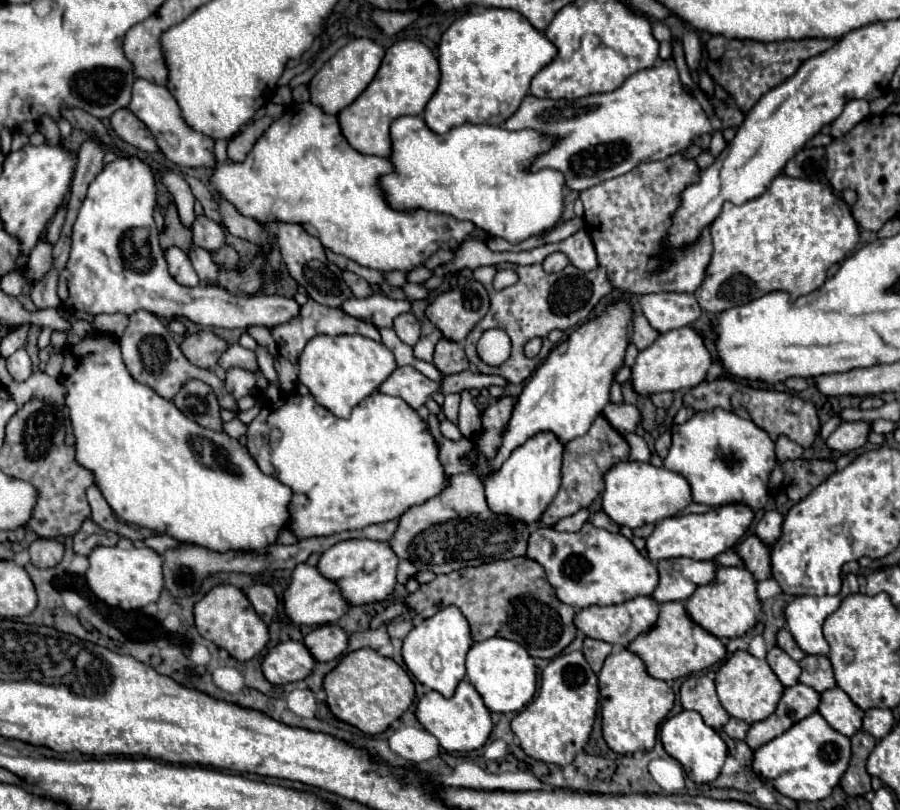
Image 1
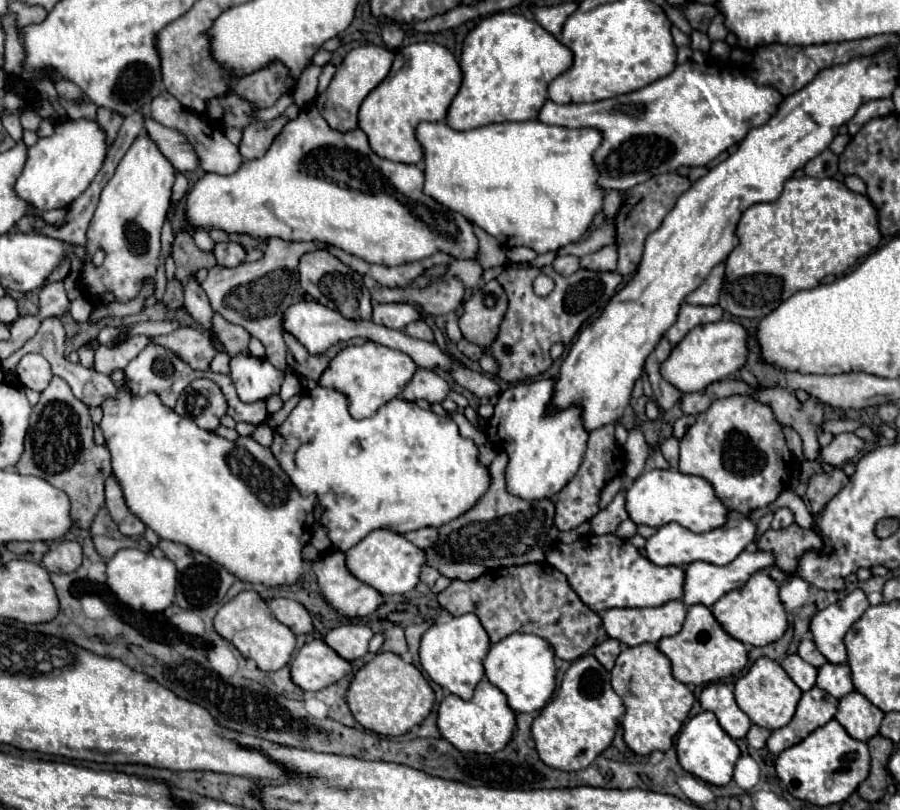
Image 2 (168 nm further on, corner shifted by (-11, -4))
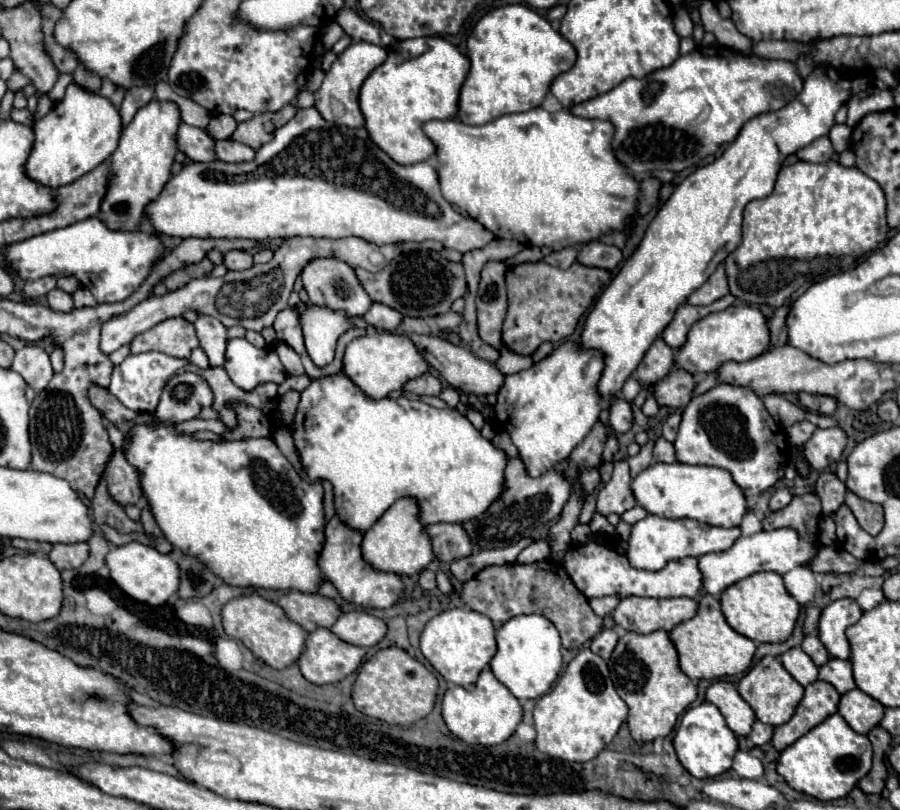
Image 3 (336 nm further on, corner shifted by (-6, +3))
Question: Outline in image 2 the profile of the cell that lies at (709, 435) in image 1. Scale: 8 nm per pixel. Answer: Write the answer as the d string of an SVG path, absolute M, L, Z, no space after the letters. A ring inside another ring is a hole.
M731 395L713 401L707 411L697 415L697 421L681 439L679 471L707 479L715 487L717 497L743 517L771 505L785 491L789 469L791 453L783 429L773 411L753 395Z

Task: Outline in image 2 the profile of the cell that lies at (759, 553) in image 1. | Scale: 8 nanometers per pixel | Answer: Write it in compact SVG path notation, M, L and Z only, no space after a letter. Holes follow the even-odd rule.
M797 523L789 525L787 529L767 529L759 539L757 547L763 551L773 551L775 553L775 565L783 569L789 579L795 573L799 559L807 551L817 551L823 553L823 541L815 531L801 529Z

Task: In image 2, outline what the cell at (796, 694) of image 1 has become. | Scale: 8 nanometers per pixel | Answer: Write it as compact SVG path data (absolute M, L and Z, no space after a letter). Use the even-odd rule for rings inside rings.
M813 687L811 691L803 693L803 697L797 705L795 717L791 719L789 725L785 725L781 729L775 729L771 733L771 737L767 741L767 749L773 755L779 755L785 749L797 745L811 731L815 731L817 727L831 721L837 713L837 705L839 705L839 701L819 687Z

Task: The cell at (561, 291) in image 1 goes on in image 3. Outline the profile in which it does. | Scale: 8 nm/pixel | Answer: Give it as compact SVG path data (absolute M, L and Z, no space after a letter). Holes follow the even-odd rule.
M544 260L536 264L518 264L508 268L508 314L502 326L504 346L516 354L532 356L542 342L558 344L560 340L568 338L576 330L580 316L596 300L610 278L612 274L608 270L582 266L578 262L574 262L568 270L554 268Z

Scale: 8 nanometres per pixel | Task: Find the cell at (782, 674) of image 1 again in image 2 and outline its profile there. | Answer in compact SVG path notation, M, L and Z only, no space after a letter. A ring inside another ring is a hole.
M787 655L781 665L801 691L809 691L815 685L817 669L813 665L809 665L807 661L803 661L799 655Z

